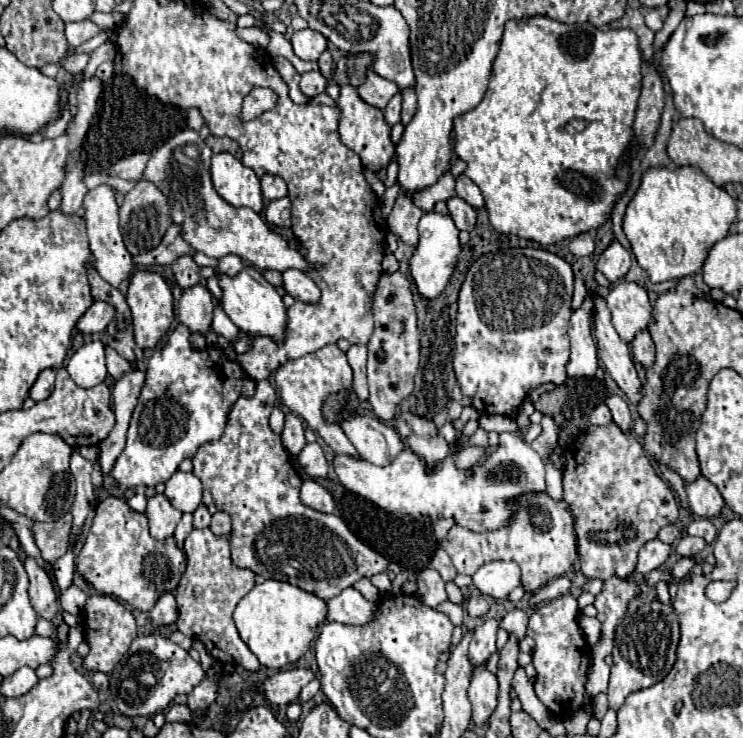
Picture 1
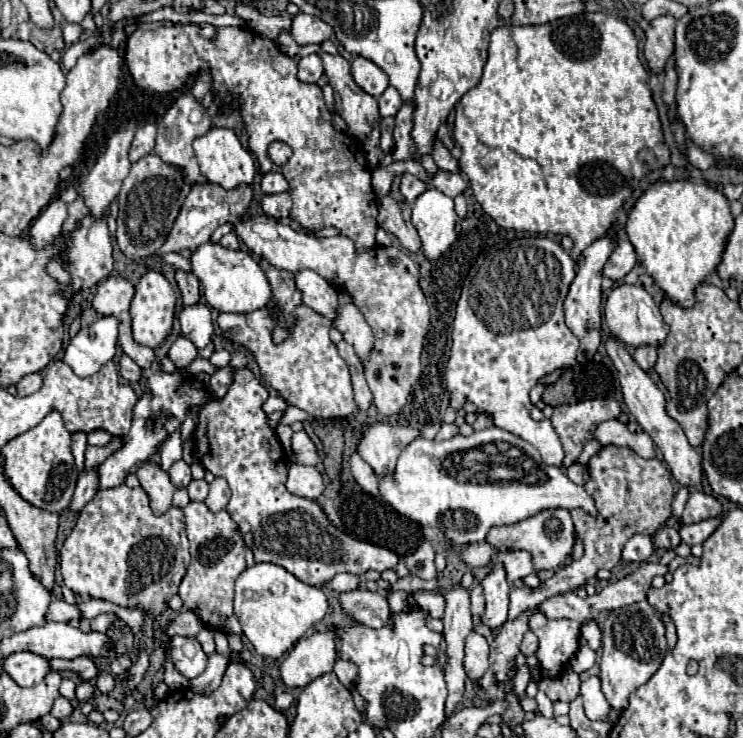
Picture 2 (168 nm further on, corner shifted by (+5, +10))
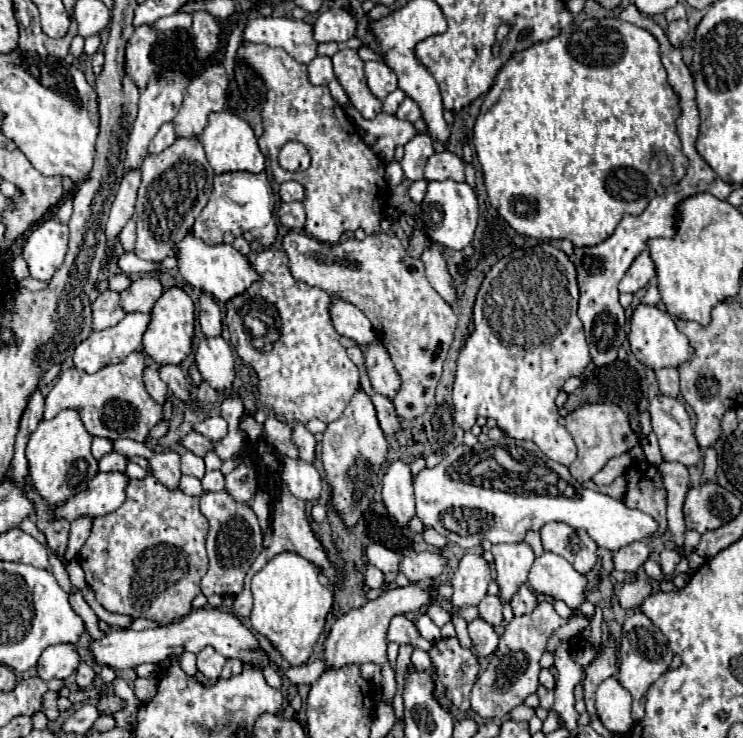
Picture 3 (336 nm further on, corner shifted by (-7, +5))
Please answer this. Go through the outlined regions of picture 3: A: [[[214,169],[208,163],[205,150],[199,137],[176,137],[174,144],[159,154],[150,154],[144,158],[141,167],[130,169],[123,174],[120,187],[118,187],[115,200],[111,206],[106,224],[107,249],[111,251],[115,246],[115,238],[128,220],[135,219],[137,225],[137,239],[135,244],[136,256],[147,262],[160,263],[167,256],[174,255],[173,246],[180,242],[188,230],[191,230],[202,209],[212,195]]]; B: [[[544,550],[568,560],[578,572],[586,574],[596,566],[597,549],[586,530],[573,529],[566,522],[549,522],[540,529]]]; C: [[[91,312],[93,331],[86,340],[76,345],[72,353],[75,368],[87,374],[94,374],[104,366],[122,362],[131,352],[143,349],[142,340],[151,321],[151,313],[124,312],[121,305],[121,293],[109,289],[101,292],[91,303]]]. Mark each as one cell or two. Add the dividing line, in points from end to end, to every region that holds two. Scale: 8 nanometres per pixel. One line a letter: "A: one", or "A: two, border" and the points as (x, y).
A: two, border (141, 167), (140, 183), (134, 202), (134, 217)
B: one
C: two, border (126, 315), (114, 325), (93, 331)

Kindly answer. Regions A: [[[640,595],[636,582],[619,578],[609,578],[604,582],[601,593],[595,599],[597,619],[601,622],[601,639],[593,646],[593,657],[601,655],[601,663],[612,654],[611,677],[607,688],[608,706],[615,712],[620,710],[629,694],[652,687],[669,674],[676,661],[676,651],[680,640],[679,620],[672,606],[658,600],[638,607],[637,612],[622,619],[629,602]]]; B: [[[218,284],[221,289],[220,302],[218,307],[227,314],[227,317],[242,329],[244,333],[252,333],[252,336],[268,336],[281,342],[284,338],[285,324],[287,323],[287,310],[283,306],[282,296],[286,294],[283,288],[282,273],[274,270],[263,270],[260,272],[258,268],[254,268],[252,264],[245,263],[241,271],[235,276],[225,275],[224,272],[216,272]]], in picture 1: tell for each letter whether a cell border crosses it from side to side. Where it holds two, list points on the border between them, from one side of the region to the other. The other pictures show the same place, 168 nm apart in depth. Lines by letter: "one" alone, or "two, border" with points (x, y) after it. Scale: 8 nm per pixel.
A: two, border (622, 619), (615, 627), (612, 653)
B: two, border (262, 272), (262, 276), (282, 295)

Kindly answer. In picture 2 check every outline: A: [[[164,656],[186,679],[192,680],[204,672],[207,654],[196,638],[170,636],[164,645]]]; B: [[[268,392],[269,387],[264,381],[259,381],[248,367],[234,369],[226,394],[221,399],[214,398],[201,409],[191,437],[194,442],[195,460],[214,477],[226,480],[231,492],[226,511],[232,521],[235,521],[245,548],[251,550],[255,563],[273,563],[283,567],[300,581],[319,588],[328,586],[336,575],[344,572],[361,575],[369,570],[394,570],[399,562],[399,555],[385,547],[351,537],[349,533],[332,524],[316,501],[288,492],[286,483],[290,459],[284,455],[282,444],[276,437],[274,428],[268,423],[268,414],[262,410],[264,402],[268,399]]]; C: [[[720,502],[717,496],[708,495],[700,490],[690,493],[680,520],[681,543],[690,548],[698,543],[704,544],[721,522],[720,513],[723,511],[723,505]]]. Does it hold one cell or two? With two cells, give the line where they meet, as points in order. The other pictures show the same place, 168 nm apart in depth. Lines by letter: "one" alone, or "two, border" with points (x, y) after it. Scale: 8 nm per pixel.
A: one
B: one
C: two, border (719, 518), (706, 518), (698, 522), (682, 524)

